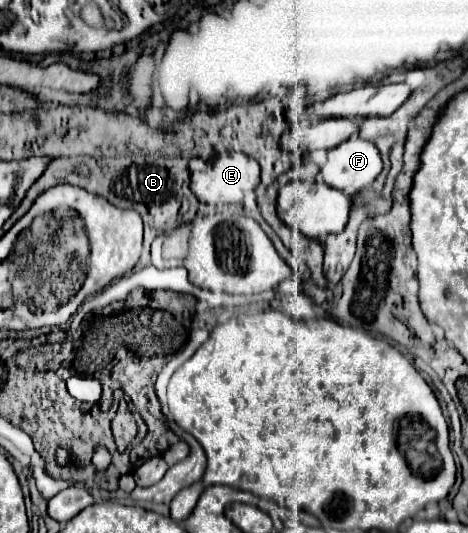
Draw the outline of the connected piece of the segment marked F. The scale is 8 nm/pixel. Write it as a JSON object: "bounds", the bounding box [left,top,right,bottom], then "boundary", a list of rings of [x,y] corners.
{"bounds":[321,136,383,194],"boundary":[[[353,136],[343,144],[335,146],[327,154],[327,162],[321,166],[323,180],[347,194],[357,194],[373,184],[383,172],[383,160],[379,148]]]}

